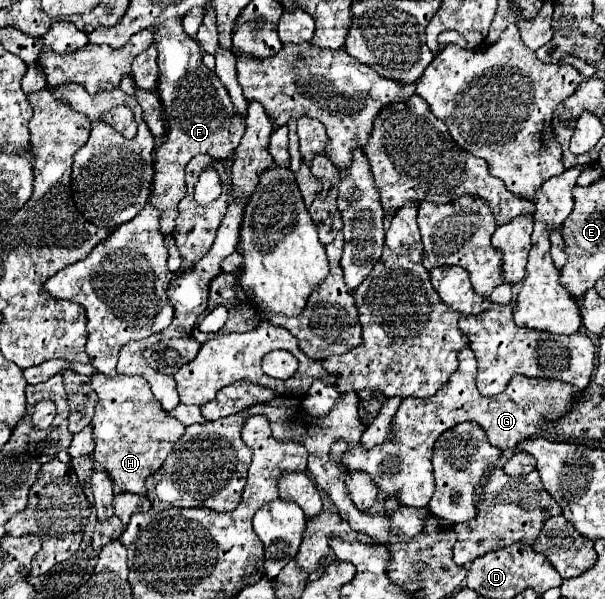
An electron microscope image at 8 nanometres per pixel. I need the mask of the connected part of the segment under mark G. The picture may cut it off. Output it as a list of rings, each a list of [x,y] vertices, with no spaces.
[[[470,348],[460,352],[460,366],[450,376],[450,380],[430,398],[404,398],[398,412],[392,420],[392,440],[376,444],[374,448],[366,450],[360,442],[356,446],[348,444],[346,440],[336,440],[330,446],[330,460],[344,466],[346,470],[362,470],[368,472],[372,482],[384,492],[386,498],[396,496],[404,506],[424,508],[434,492],[434,478],[432,478],[432,448],[434,440],[442,434],[442,430],[452,428],[460,422],[478,422],[490,440],[500,450],[512,450],[522,440],[530,438],[536,432],[540,418],[554,418],[566,410],[570,398],[578,392],[578,388],[548,380],[548,378],[528,378],[516,374],[504,392],[496,396],[482,396],[476,388],[477,360]]]

